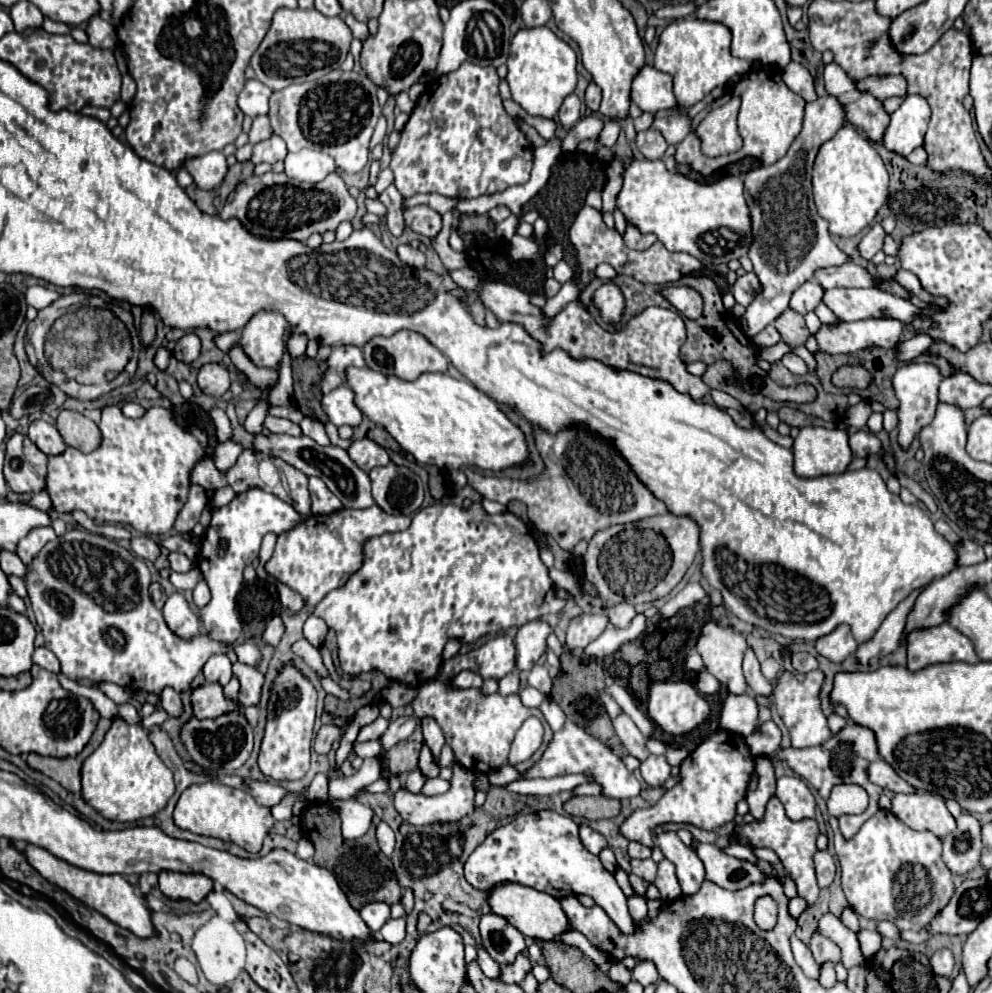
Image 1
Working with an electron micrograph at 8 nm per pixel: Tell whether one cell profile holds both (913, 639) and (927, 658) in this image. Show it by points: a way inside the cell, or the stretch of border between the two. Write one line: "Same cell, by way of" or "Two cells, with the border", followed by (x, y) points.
Same cell, by way of (920, 650)

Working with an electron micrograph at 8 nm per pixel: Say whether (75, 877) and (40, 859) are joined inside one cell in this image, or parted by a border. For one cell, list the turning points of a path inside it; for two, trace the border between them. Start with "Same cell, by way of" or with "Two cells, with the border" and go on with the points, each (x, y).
Same cell, by way of (56, 868)

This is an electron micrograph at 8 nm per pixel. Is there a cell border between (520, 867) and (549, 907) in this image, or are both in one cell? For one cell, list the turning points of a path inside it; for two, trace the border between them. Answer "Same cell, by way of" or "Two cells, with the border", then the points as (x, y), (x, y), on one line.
Two cells, with the border (488, 895), (490, 895), (494, 888), (500, 887), (500, 884), (514, 883), (535, 888), (540, 890), (540, 892), (547, 892), (550, 896), (561, 899)

